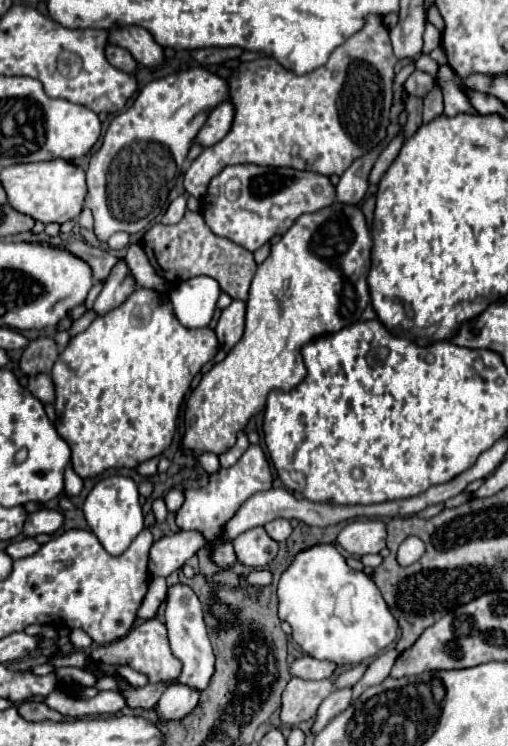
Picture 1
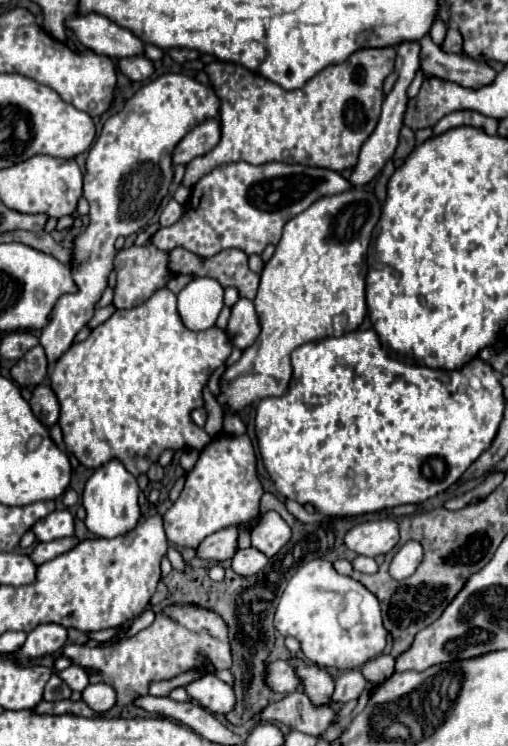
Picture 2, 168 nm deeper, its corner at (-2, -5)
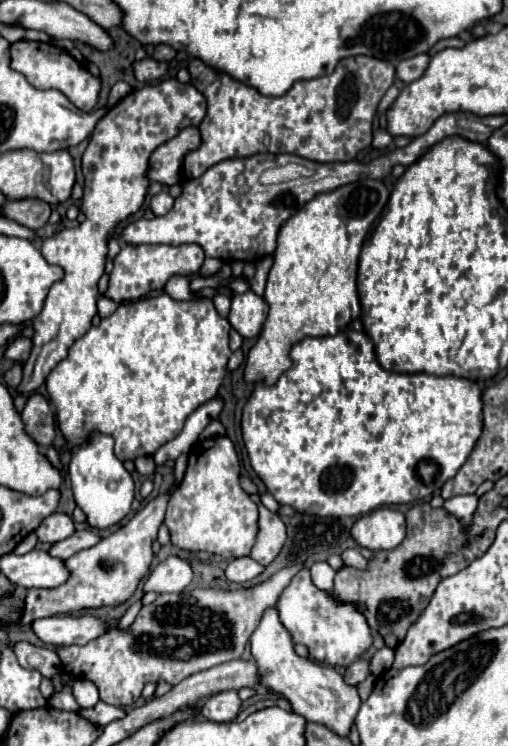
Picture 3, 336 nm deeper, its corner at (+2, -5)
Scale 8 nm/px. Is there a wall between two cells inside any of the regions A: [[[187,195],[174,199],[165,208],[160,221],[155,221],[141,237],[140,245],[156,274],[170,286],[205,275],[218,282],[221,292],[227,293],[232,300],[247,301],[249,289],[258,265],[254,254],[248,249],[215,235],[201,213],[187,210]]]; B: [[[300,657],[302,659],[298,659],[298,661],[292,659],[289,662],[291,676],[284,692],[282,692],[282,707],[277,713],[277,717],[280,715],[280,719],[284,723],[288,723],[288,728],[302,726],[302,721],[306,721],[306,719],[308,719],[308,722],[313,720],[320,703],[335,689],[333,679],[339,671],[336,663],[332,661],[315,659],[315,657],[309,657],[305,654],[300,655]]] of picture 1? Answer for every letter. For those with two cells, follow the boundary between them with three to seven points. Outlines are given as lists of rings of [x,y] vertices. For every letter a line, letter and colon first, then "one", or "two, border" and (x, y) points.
A: two, border (187, 210), (177, 222), (160, 222)
B: two, border (291, 676), (295, 675), (309, 679), (332, 679)

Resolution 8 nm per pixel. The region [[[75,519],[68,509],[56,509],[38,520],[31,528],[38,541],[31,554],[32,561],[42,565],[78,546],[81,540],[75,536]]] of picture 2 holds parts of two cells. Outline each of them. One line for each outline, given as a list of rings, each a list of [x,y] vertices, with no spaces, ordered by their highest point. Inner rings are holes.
[[[56,509],[38,520],[31,529],[36,534],[38,542],[52,542],[52,540],[75,535],[75,519],[76,517],[68,509]]]
[[[75,535],[52,540],[52,542],[38,542],[31,554],[32,561],[42,565],[60,554],[69,552],[80,542],[81,540]]]

